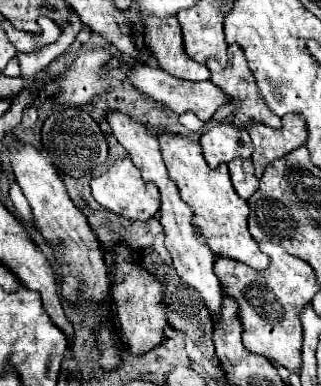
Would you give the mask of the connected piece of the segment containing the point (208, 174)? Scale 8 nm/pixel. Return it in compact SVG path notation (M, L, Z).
M157 128L157 138L161 144L161 154L163 154L165 166L169 168L169 178L177 184L181 198L193 208L195 226L207 238L207 246L217 256L229 256L229 258L241 260L243 264L247 264L255 270L267 268L269 256L257 248L255 240L251 238L251 234L247 230L249 204L235 192L227 164L221 164L215 170L209 168L203 158L201 144L197 140L189 140L187 136L175 134L167 128Z

